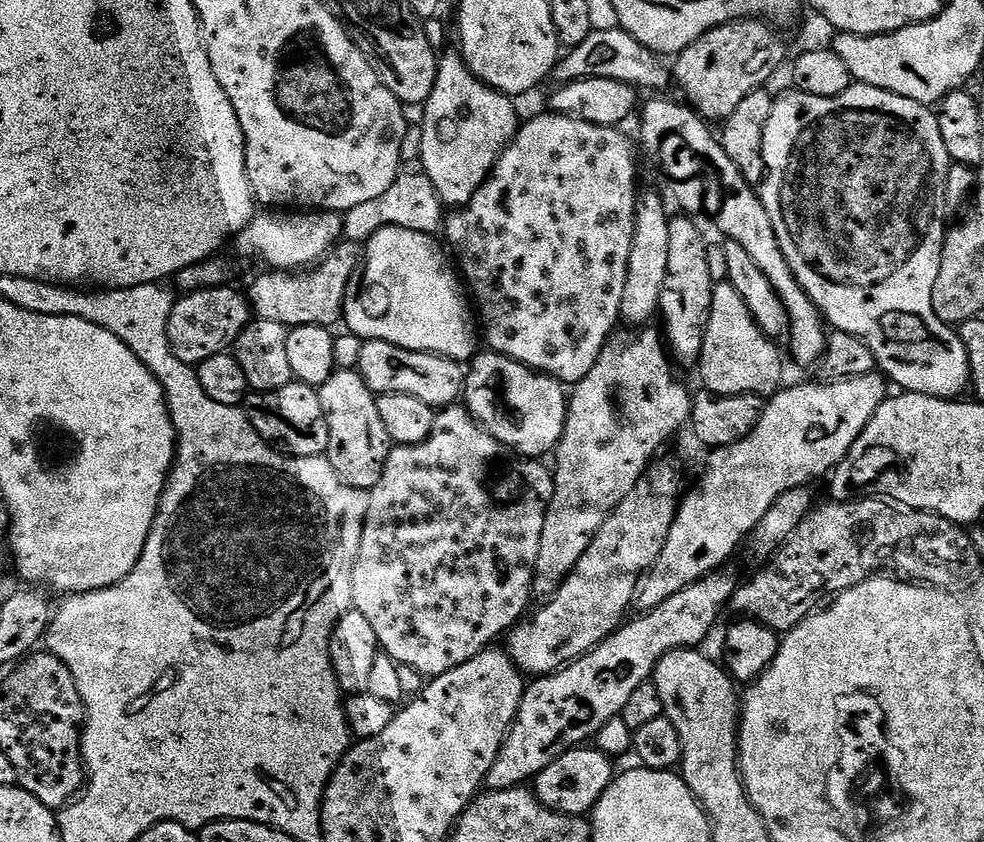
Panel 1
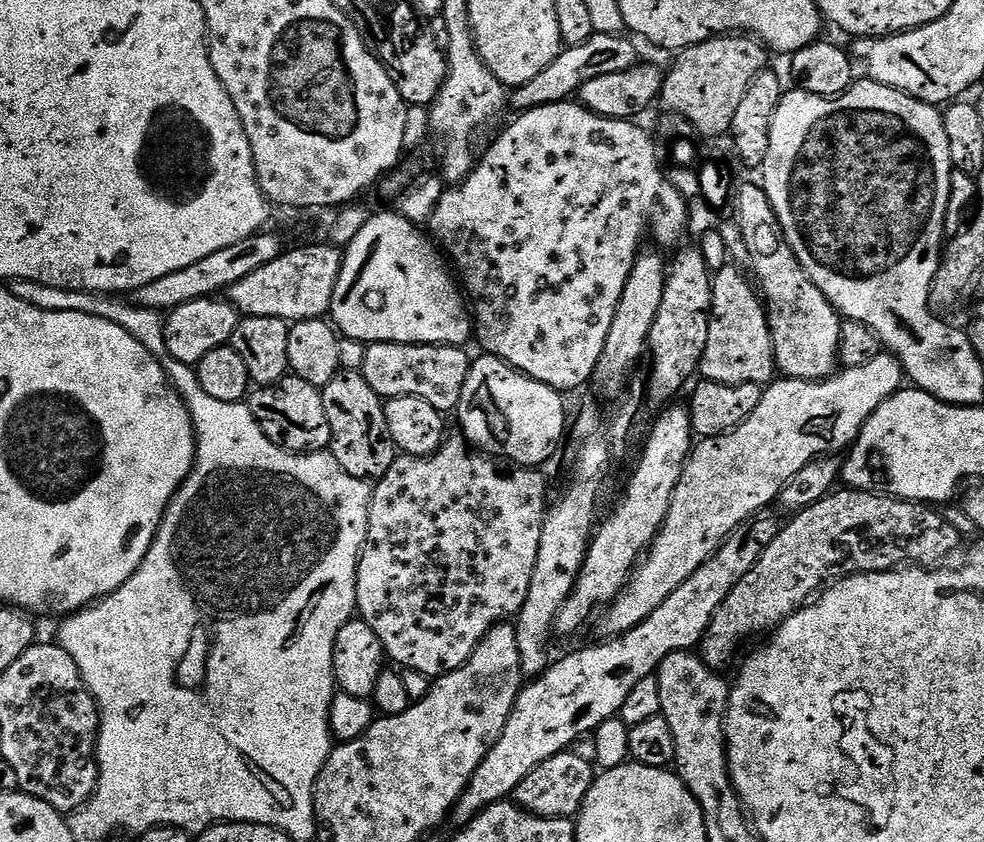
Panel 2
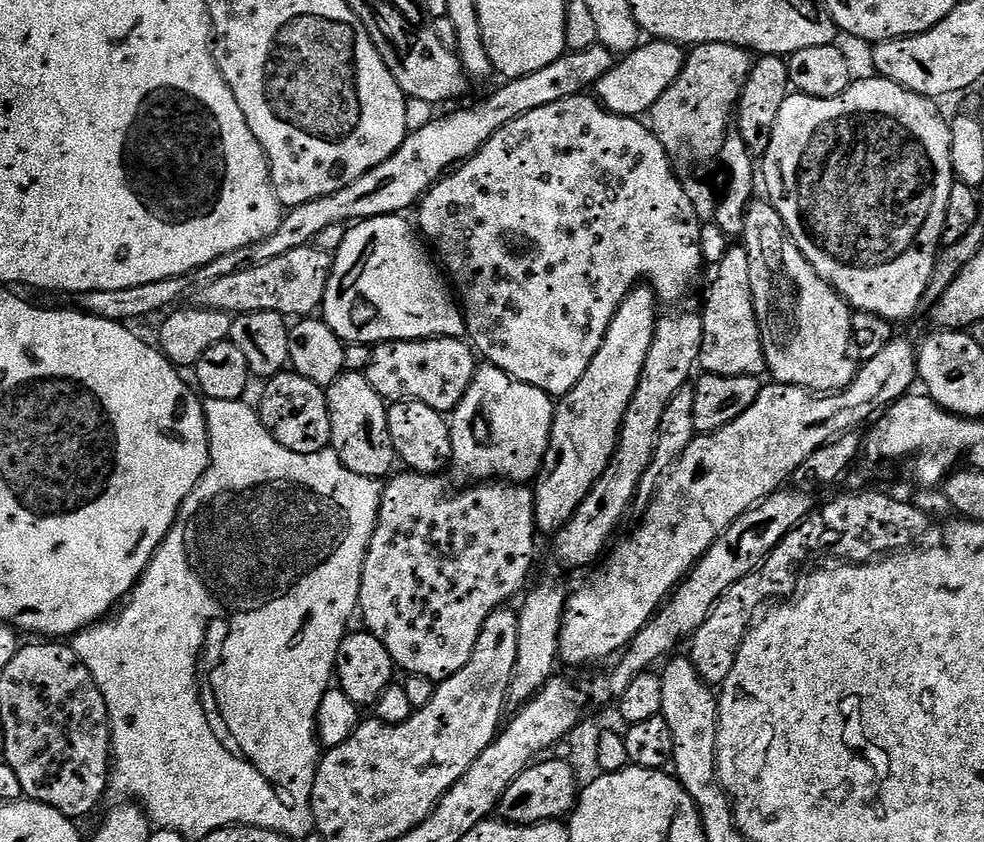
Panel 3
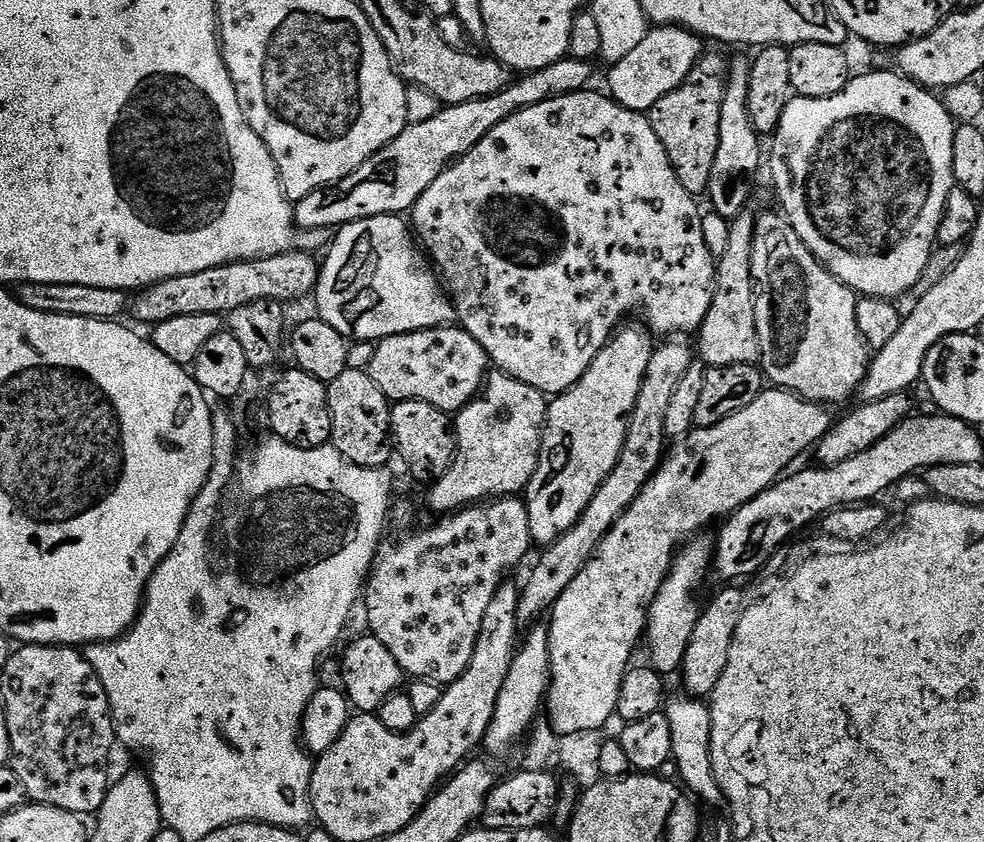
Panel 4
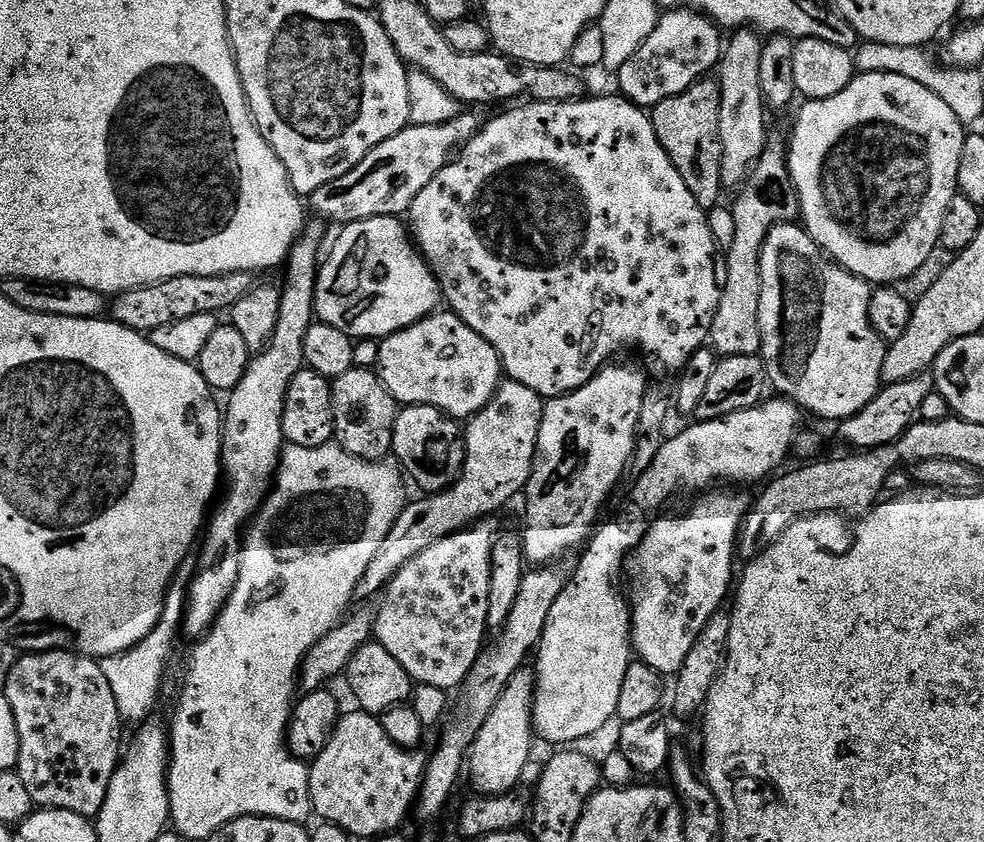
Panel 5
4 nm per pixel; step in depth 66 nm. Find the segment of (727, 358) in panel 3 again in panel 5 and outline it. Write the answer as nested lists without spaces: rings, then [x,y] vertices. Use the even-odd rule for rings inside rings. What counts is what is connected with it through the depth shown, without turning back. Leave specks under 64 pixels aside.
[[[765,147],[764,153],[752,167],[743,188],[735,193],[736,204],[731,205],[734,225],[737,227],[733,245],[726,251],[728,261],[722,264],[722,287],[718,314],[714,314],[710,333],[711,347],[721,357],[760,356],[760,323],[758,302],[762,290],[760,277],[760,251],[766,242],[766,234],[774,226],[795,221],[800,214],[800,199],[792,187],[792,179],[786,167],[786,152],[783,147]]]

